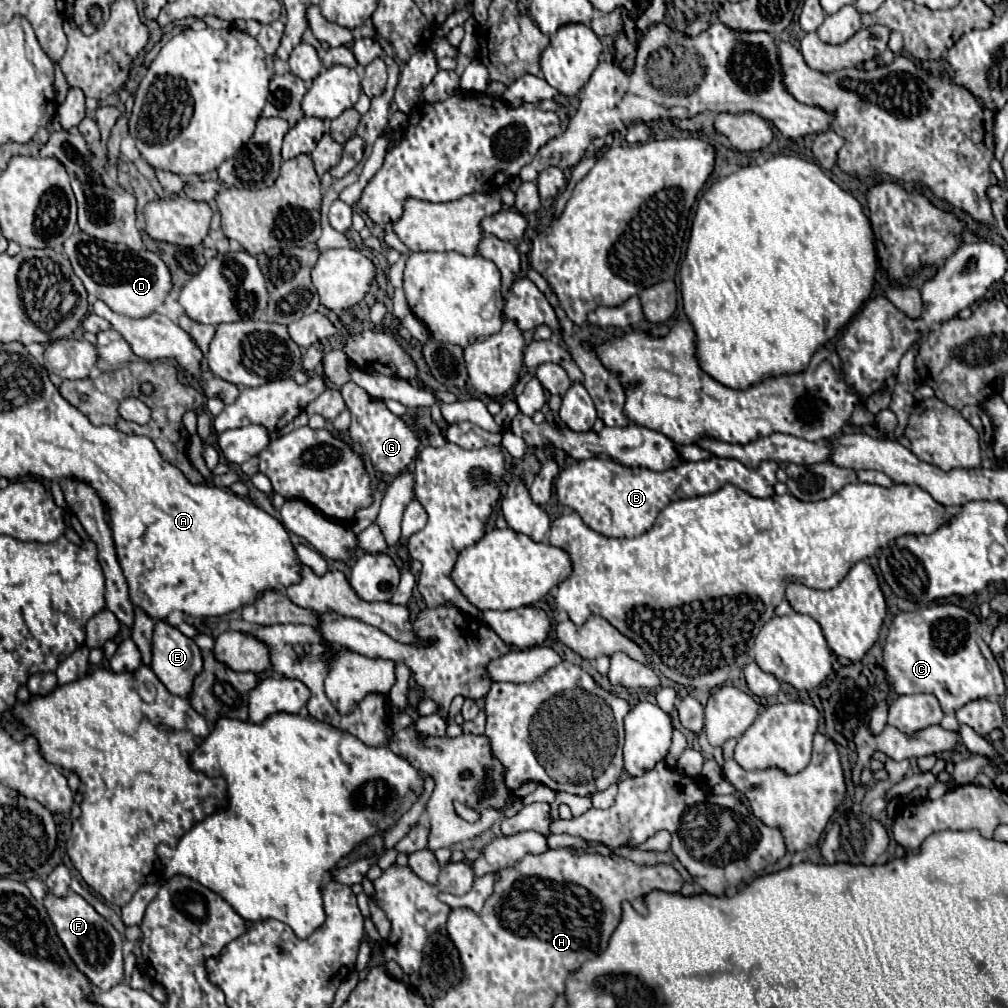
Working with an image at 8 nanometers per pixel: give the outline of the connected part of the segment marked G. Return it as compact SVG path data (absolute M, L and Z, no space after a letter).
M346 382L340 388L346 406L352 412L352 424L350 424L350 436L354 442L364 446L366 456L372 460L374 468L388 476L398 476L400 472L408 470L408 464L416 458L418 452L418 432L410 424L402 422L398 416L394 416L380 400L372 400L366 390L362 390L354 382Z

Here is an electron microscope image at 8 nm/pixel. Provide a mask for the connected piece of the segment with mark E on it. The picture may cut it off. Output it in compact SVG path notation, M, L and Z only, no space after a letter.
M166 620L154 622L154 636L152 636L152 672L158 676L158 680L168 688L170 694L176 696L188 696L194 676L202 670L202 652L196 646L196 642L188 636L184 636L176 626L168 624Z

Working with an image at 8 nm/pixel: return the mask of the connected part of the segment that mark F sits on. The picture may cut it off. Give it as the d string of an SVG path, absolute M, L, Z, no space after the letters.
M72 890L64 898L46 892L44 906L54 924L54 930L58 932L58 938L62 940L62 946L66 948L78 970L90 980L90 984L94 984L100 990L110 990L114 984L122 982L124 978L122 936L106 918L98 916L94 906L90 906L82 896L78 896Z

